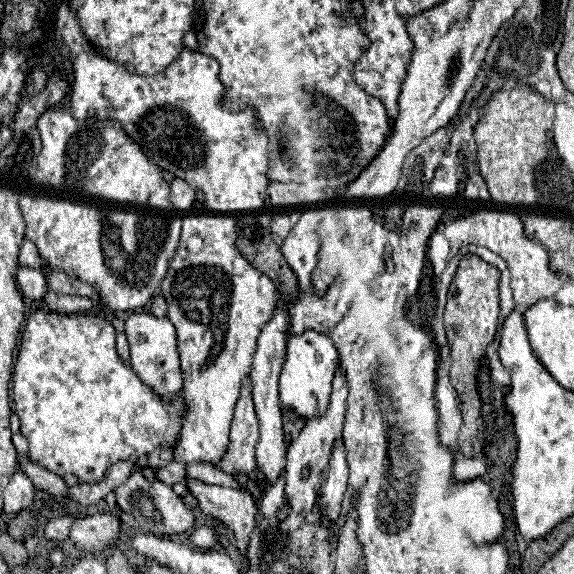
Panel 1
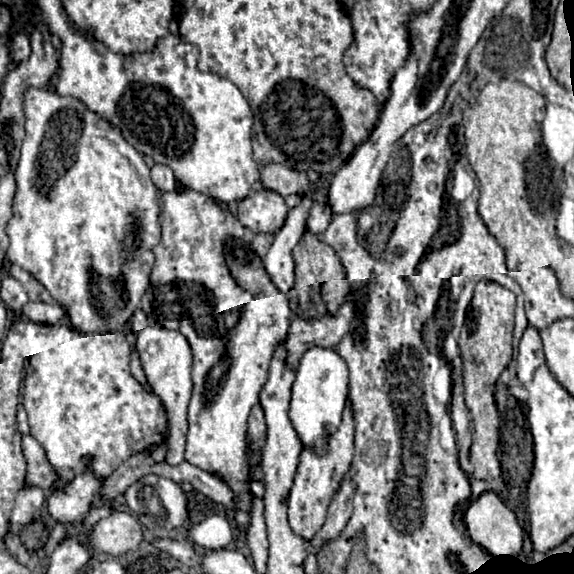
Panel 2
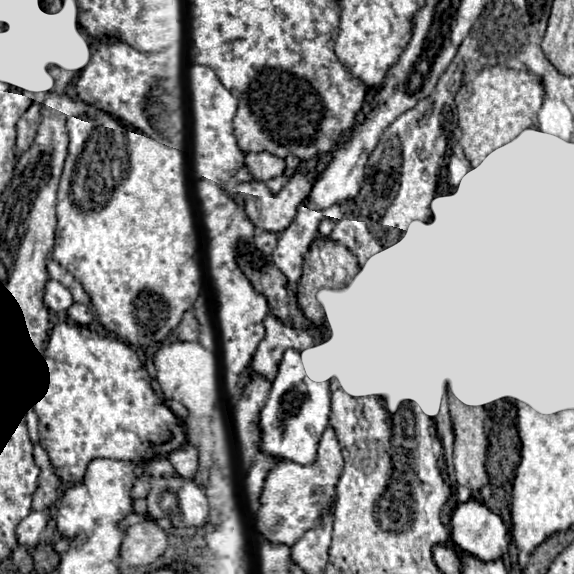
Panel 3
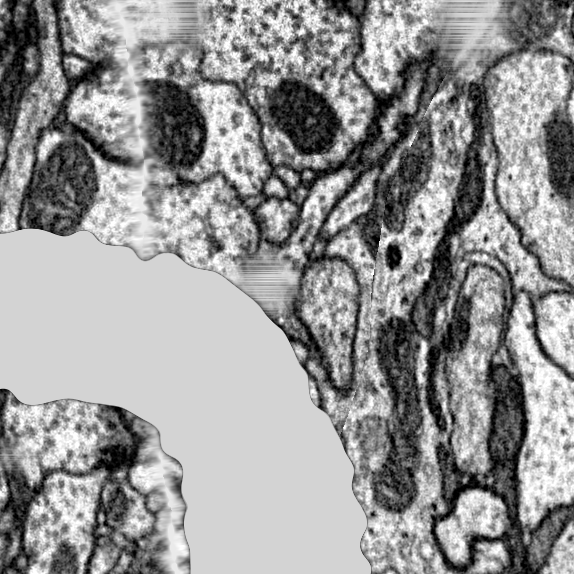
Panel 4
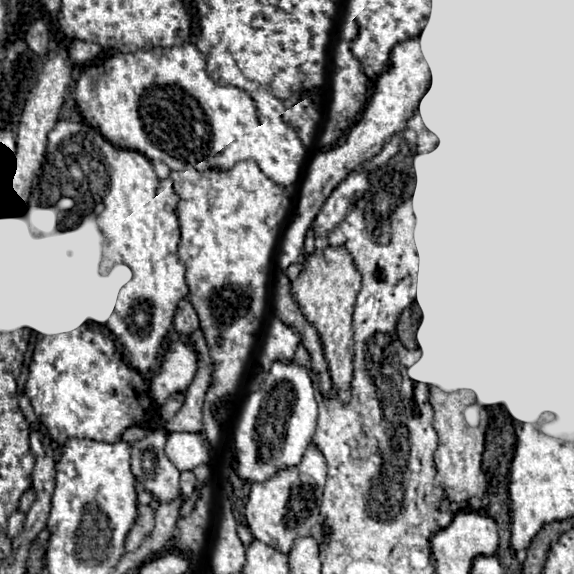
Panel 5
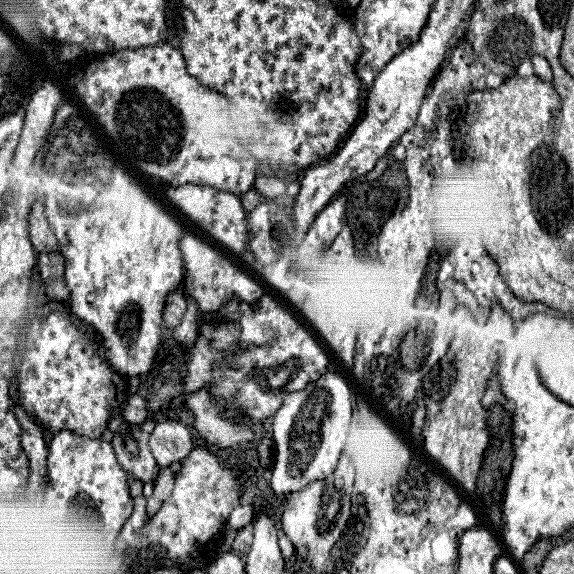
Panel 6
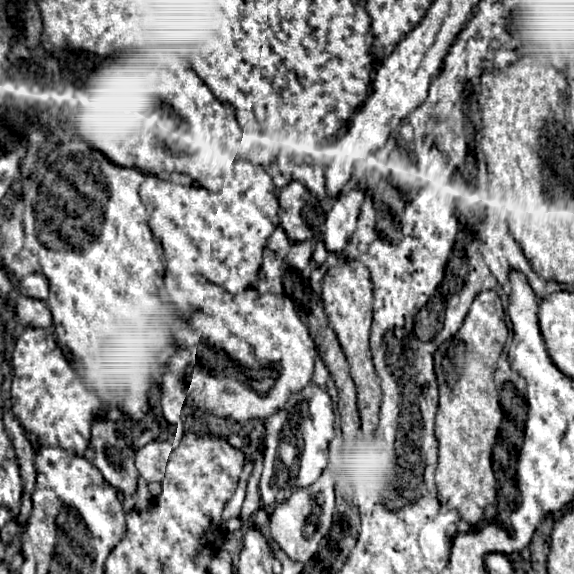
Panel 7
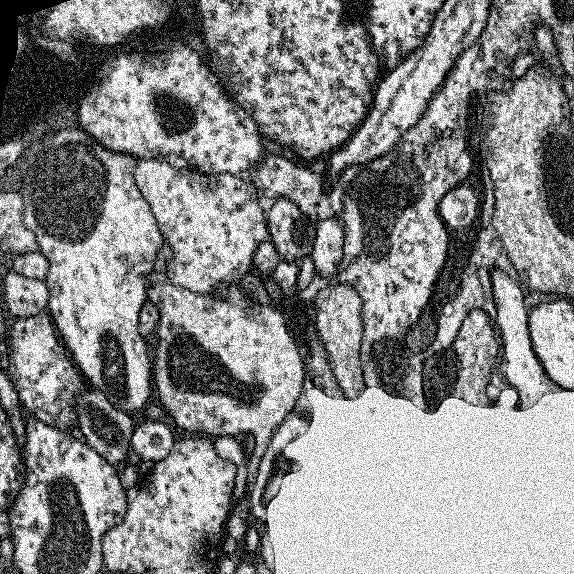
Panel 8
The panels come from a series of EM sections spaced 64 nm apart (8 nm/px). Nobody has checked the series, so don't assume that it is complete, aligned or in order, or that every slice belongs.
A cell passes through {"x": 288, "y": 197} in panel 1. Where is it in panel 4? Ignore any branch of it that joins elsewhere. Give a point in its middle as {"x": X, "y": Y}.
{"x": 289, "y": 177}

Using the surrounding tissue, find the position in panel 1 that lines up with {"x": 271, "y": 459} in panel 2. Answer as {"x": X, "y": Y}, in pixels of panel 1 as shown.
{"x": 259, "y": 459}

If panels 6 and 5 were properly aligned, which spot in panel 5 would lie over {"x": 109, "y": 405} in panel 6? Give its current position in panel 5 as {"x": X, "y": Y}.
{"x": 121, "y": 407}

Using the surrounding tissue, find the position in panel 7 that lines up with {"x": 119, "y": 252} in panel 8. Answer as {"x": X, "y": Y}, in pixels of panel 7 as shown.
{"x": 122, "y": 268}

